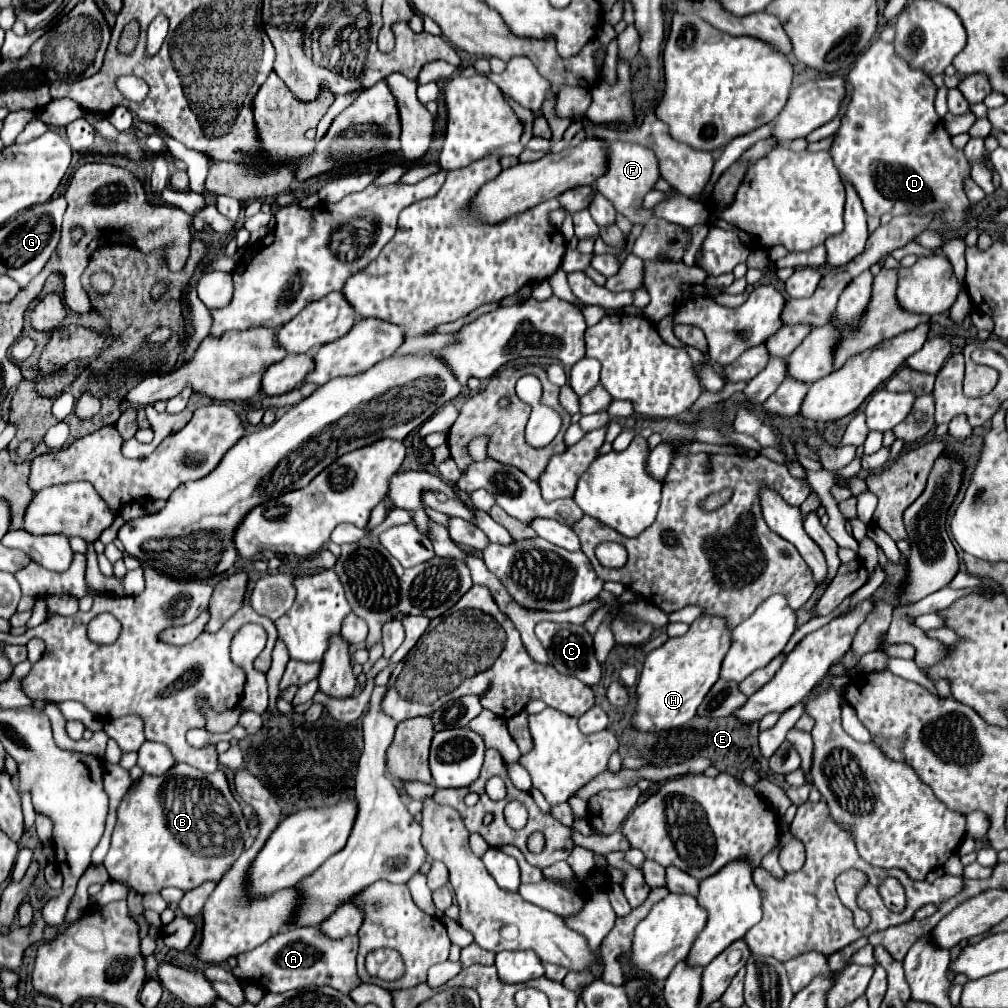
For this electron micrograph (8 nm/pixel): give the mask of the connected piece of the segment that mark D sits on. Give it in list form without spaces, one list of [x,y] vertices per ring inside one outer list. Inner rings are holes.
[[[876,38],[870,48],[866,48],[854,68],[848,74],[852,84],[852,98],[846,114],[842,116],[840,128],[832,136],[830,154],[844,182],[852,184],[862,200],[864,212],[868,216],[880,218],[884,212],[892,216],[902,214],[926,214],[928,210],[938,212],[946,222],[946,232],[956,234],[966,218],[964,210],[970,206],[962,180],[970,174],[968,160],[962,150],[956,150],[950,142],[942,118],[934,110],[934,82],[924,70],[912,68],[894,50],[894,42],[884,42]]]

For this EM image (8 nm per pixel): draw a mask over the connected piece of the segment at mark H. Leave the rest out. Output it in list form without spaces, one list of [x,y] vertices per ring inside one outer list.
[[[702,616],[690,624],[690,630],[684,636],[670,638],[664,646],[652,650],[638,680],[638,708],[632,724],[638,730],[654,732],[670,730],[688,722],[720,678],[720,666],[730,644],[732,630],[728,620],[720,616]]]

